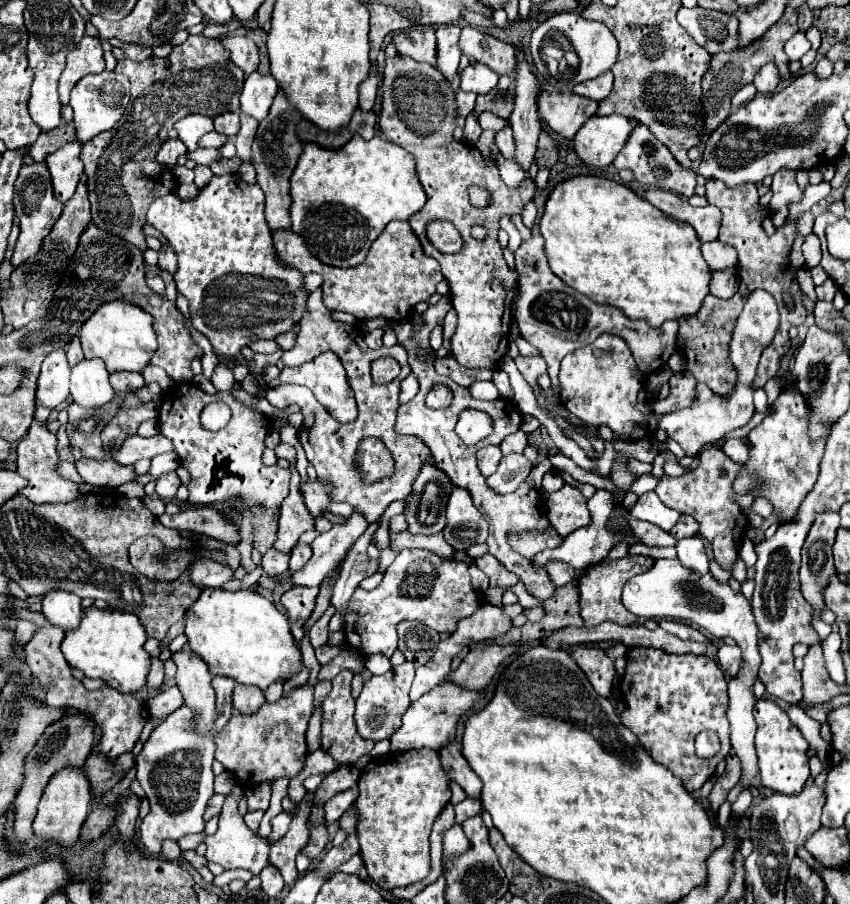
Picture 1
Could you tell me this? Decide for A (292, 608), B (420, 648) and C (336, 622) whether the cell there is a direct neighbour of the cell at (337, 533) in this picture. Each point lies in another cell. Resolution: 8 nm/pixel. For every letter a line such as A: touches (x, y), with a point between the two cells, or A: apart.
A: touches (305, 585)
B: apart
C: touches (353, 544)

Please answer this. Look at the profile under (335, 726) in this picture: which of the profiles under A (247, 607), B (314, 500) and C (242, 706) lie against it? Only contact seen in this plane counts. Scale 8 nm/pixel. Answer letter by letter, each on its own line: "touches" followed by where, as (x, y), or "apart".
A: apart
B: apart
C: apart

